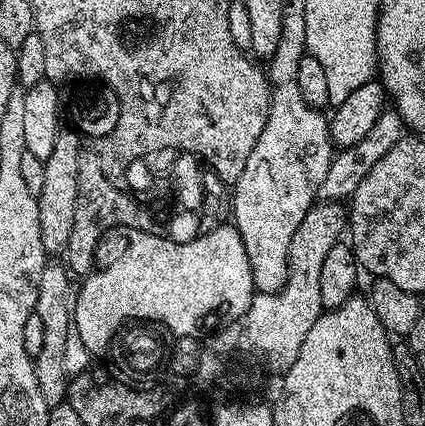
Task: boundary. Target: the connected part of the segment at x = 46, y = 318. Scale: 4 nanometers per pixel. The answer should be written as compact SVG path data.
M61 261L46 262L43 277L39 280L39 301L35 313L39 321L43 321L43 349L39 349L35 356L33 368L39 381L39 393L43 393L51 405L66 402L69 390L71 376L67 373L67 333L73 325L75 283L72 281L74 282L66 264Z

